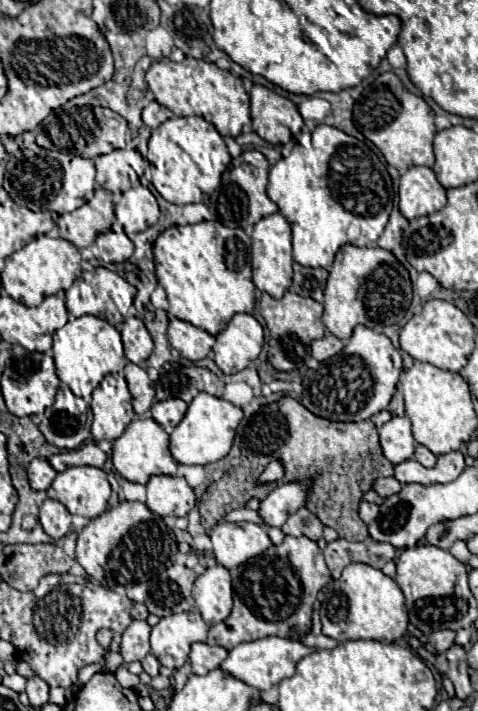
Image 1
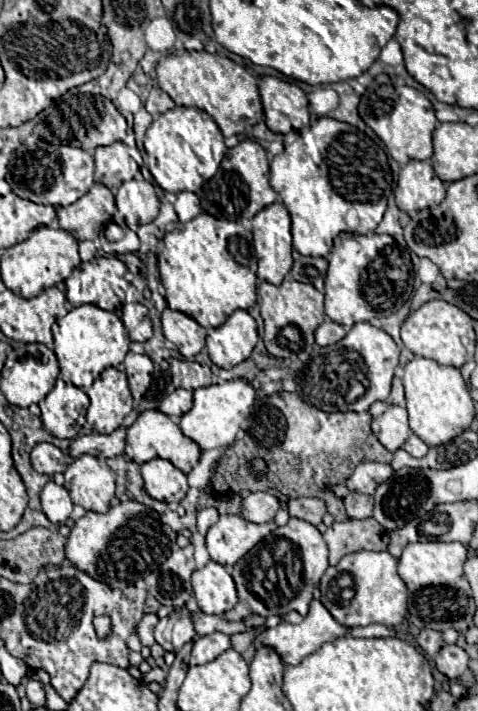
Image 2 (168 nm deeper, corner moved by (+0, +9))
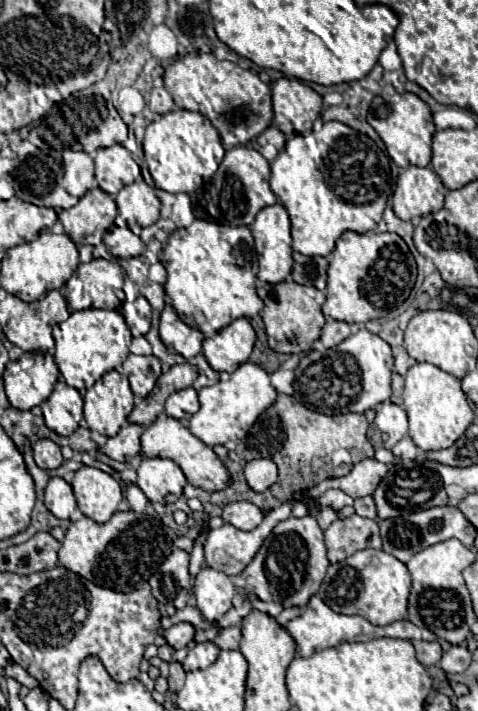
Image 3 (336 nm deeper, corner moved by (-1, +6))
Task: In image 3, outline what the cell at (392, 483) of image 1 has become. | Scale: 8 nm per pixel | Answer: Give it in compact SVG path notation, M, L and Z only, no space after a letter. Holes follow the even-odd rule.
M364 459L364 461L356 463L348 475L338 477L338 479L326 479L326 481L318 483L316 487L308 489L304 495L308 501L318 499L328 489L342 489L344 493L348 493L354 499L372 495L378 487L380 479L386 475L386 471L388 471L388 465L384 465L376 459Z

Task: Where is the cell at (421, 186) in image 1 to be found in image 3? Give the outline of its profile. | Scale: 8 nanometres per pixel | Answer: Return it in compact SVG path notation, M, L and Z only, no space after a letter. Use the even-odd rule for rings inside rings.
M408 167L400 173L392 195L394 213L402 221L440 211L446 187L430 167Z

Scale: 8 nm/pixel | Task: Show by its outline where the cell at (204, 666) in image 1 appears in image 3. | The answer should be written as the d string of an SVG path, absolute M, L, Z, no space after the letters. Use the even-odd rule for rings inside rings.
M210 641L194 643L194 645L190 645L188 655L186 655L186 659L182 661L182 667L184 667L184 671L206 669L206 667L210 667L210 665L216 661L218 653L220 653L220 649L218 649L214 643L210 643Z

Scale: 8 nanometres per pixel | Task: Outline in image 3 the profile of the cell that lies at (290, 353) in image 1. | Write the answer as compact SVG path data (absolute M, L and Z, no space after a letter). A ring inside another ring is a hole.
M258 281L256 287L258 297L264 301L264 309L260 315L266 325L270 349L274 349L276 353L308 353L324 327L322 305L326 301L326 295L296 281L282 281L276 285Z

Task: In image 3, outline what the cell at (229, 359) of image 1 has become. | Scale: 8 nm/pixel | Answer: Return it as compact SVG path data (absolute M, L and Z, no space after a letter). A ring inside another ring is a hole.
M236 319L228 327L220 329L214 337L204 339L202 353L210 367L218 373L234 373L248 361L256 333L248 319Z

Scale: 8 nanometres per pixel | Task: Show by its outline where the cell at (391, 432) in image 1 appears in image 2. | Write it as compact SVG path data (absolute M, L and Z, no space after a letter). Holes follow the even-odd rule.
M389 406L389 410L385 414L381 414L379 418L373 420L371 428L373 428L375 436L379 438L379 442L389 452L395 452L395 450L403 448L405 440L411 434L411 428L407 424L407 408Z

